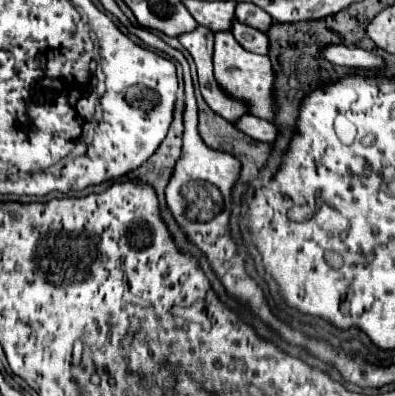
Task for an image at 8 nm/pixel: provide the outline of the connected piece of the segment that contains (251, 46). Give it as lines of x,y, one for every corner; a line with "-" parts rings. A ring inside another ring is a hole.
239,21
233,23
231,31
241,47
245,47
247,51
259,53
259,55
267,55
267,35
263,31
249,27
249,25
243,25

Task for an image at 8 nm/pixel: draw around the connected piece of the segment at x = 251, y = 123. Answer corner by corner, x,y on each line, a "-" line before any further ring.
245,115
245,117
239,119
235,125
237,125
237,129
239,129
241,133
245,133
245,135
257,139
257,141
275,141
275,137
277,137
277,133
279,133
277,127
275,127
271,121
259,119
259,117
255,117
255,115

